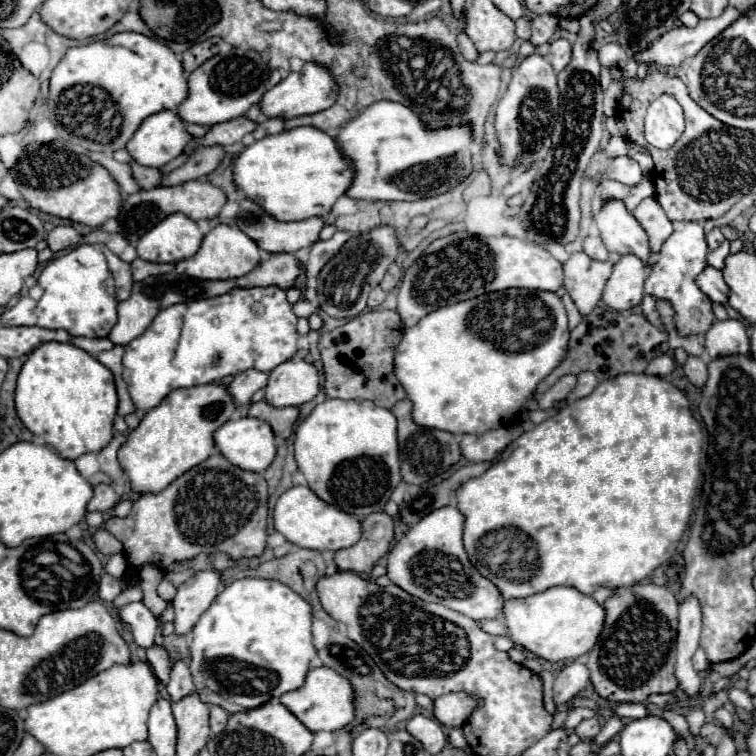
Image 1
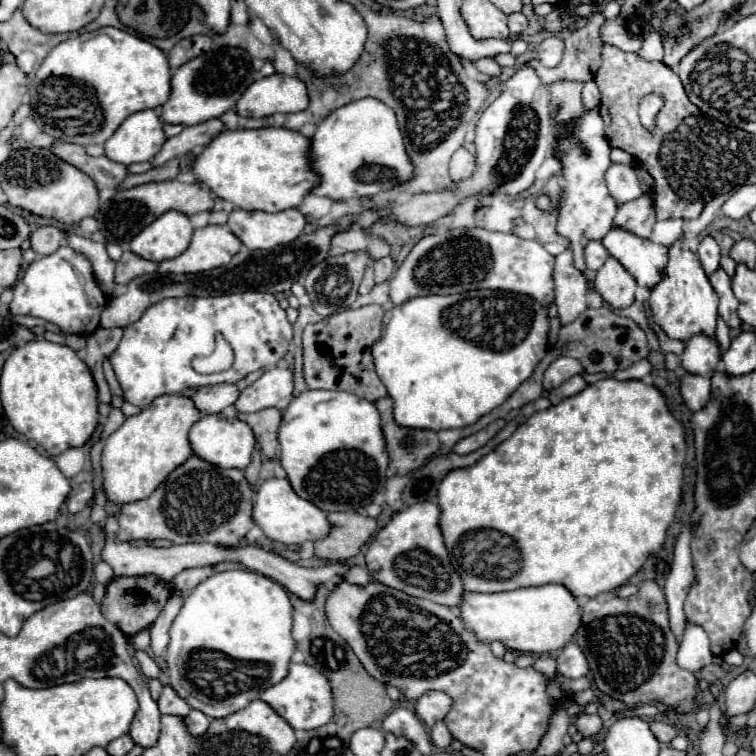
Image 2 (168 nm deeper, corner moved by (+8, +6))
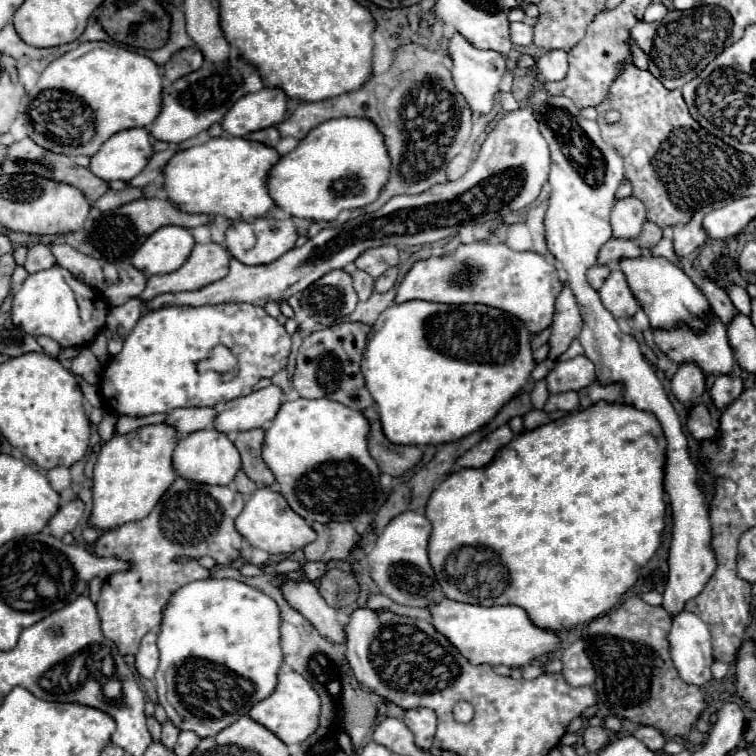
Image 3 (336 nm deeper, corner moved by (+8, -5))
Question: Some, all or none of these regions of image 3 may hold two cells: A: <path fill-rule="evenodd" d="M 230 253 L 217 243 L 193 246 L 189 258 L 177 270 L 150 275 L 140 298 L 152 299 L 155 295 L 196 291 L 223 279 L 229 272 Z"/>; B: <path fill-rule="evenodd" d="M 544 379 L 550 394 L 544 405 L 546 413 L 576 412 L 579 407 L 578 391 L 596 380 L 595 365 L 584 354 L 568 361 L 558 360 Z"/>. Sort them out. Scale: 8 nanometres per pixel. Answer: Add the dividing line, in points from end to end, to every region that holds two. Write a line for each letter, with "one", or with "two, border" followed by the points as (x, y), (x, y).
A: one
B: two, border (577, 392), (574, 390), (564, 390), (550, 395)

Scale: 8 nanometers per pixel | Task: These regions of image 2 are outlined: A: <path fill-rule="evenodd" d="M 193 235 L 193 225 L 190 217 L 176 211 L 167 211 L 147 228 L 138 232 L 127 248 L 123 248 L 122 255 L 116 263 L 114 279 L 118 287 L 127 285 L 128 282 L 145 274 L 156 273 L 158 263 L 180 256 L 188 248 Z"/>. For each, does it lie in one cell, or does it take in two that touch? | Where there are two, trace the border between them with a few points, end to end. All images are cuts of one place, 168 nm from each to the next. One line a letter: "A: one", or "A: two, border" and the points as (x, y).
A: two, border (127, 248), (142, 257), (157, 263)

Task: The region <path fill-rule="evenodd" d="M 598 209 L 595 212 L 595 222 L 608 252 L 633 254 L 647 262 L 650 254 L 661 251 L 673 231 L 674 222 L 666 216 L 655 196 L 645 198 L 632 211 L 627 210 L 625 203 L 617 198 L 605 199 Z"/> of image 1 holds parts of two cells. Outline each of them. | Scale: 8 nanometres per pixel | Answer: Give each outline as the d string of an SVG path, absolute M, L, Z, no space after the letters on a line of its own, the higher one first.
M656 197L645 198L632 213L647 233L651 253L661 251L673 231L674 222L666 216Z
M608 198L598 209L595 222L607 251L633 254L647 262L652 254L647 233L634 218L632 211L627 210L625 203L617 198Z

